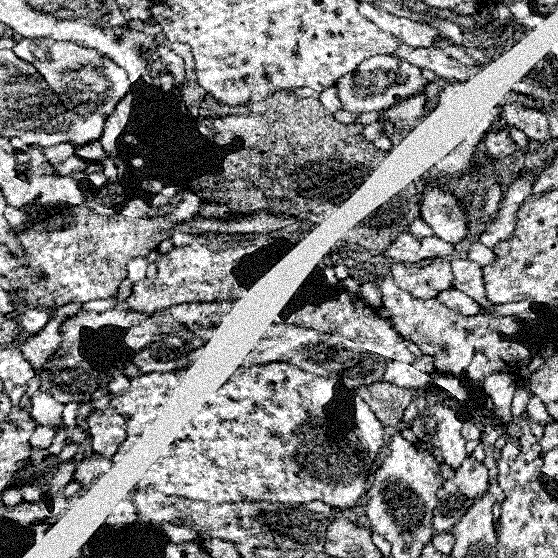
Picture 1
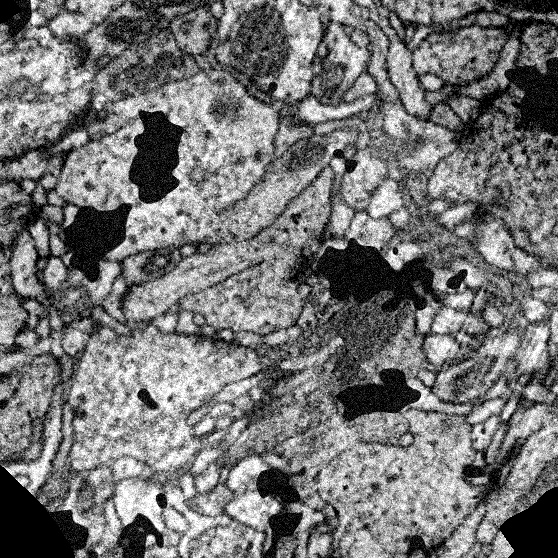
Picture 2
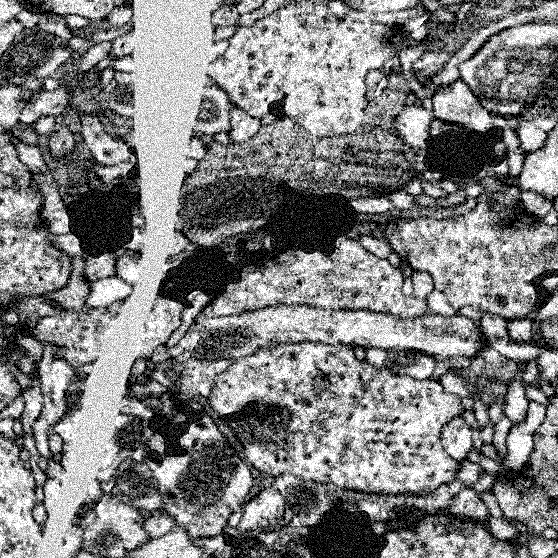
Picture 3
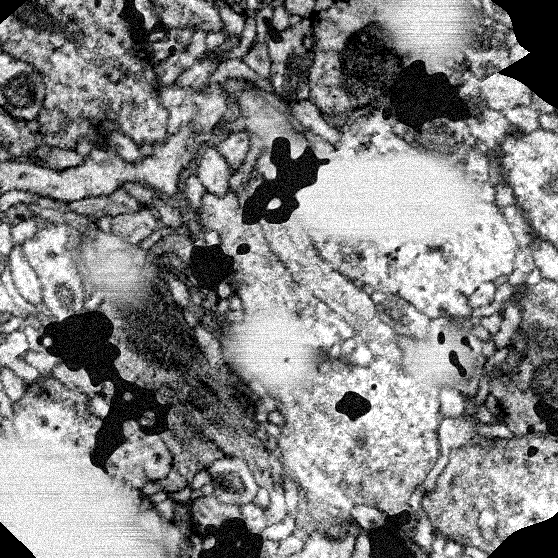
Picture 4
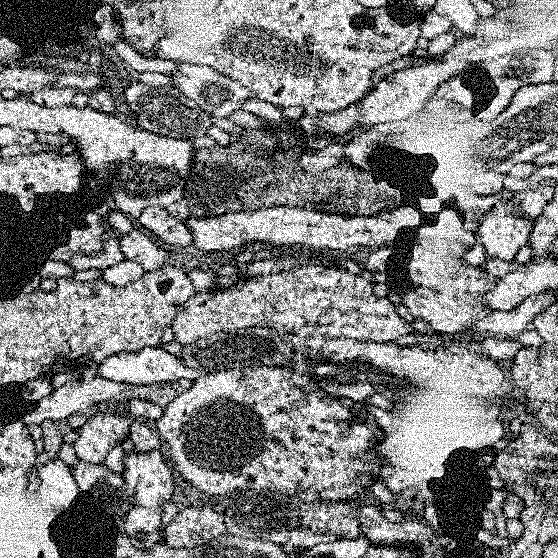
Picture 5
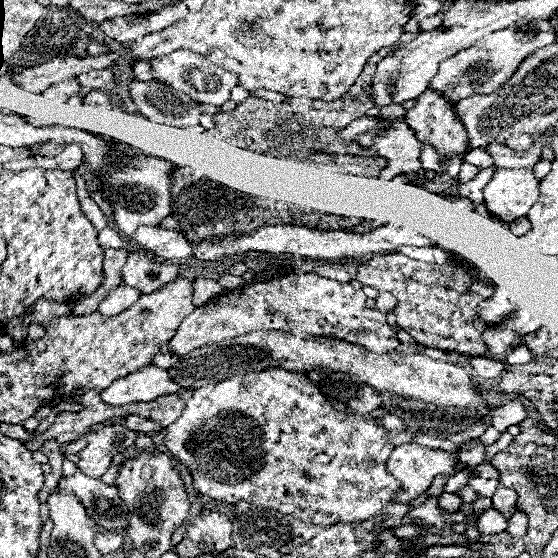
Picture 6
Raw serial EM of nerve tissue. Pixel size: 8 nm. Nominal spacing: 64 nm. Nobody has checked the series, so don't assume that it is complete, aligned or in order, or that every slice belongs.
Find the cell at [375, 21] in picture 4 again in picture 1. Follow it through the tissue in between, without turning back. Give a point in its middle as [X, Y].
[405, 492]

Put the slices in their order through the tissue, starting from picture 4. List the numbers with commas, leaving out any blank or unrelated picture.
4, 2, 3, 1, 6, 5

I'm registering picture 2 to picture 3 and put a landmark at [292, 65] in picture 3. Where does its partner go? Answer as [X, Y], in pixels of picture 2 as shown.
[415, 488]

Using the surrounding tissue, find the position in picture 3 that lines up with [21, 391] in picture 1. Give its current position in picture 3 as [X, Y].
[539, 399]

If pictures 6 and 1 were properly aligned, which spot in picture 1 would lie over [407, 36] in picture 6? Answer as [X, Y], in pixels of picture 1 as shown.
[153, 37]

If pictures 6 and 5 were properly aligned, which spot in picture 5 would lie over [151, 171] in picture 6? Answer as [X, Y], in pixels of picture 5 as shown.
[160, 154]

